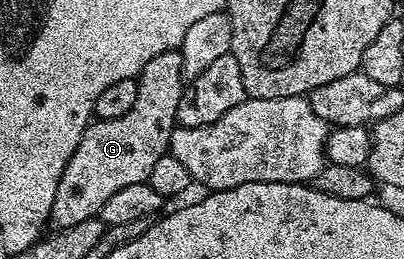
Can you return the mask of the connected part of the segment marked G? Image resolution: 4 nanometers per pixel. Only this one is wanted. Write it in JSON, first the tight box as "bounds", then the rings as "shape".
{"bounds":[49,51,184,229],"shape":[[[181,51],[156,54],[156,58],[152,58],[152,62],[144,66],[144,70],[136,79],[138,89],[136,102],[132,102],[132,110],[128,110],[128,114],[120,118],[95,119],[84,130],[80,146],[76,146],[72,158],[68,158],[64,174],[60,174],[60,186],[56,186],[56,198],[52,198],[49,223],[55,224],[55,229],[71,228],[76,226],[76,222],[95,219],[101,213],[104,202],[112,198],[112,194],[125,190],[128,186],[147,183],[152,174],[152,166],[156,166],[161,156],[169,153],[170,139],[176,127],[176,110],[180,106],[184,87]]]}

